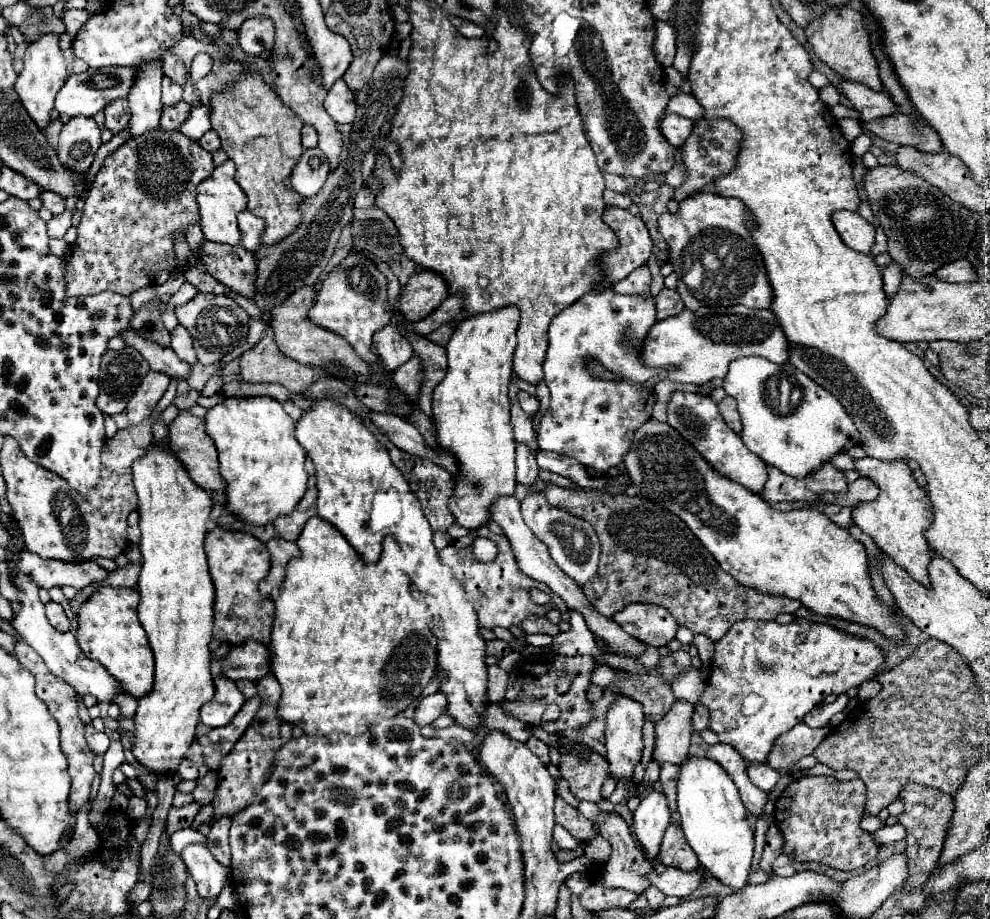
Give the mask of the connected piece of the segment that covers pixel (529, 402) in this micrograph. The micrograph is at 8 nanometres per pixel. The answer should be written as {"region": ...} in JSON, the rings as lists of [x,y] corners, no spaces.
{"region":[[[518,392],[518,402],[520,402],[520,408],[532,418],[538,410],[540,410],[540,402],[538,402],[538,398],[536,396],[530,396],[528,392]]]}

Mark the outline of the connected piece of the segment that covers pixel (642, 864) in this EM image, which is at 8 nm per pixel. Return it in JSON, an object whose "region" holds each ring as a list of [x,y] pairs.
{"region":[[[581,800],[580,808],[578,808],[588,820],[592,822],[602,822],[602,830],[600,834],[612,844],[612,856],[610,860],[604,864],[604,886],[608,888],[624,888],[628,892],[634,894],[644,894],[644,890],[648,890],[650,882],[648,882],[648,874],[652,872],[652,864],[640,854],[640,850],[634,844],[634,838],[630,834],[630,828],[626,824],[626,820],[620,814],[614,812],[601,811],[597,804]]]}

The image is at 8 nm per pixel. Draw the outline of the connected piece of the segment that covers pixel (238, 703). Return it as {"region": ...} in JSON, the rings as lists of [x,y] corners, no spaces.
{"region":[[[216,676],[214,686],[216,686],[216,694],[210,702],[202,706],[200,720],[212,728],[218,728],[218,726],[226,726],[236,716],[236,712],[244,704],[244,696],[236,688],[236,682],[232,682],[230,678]]]}

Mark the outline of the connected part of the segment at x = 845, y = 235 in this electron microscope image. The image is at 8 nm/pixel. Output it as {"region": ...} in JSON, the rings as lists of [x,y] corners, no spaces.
{"region":[[[834,212],[832,224],[846,246],[860,254],[870,254],[874,244],[874,226],[858,212]]]}

